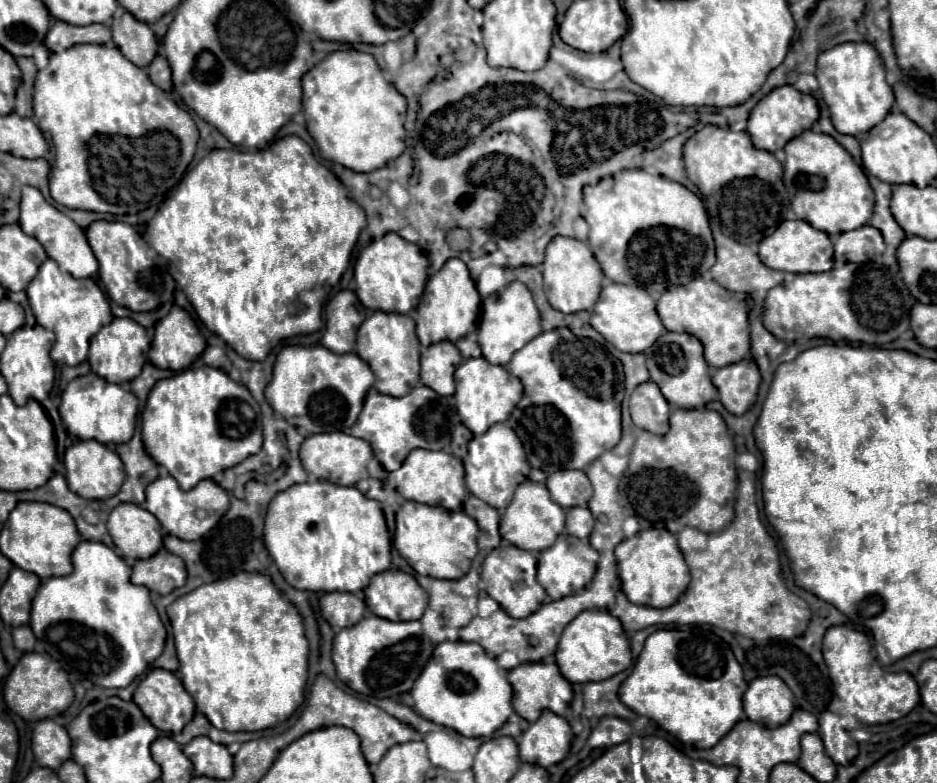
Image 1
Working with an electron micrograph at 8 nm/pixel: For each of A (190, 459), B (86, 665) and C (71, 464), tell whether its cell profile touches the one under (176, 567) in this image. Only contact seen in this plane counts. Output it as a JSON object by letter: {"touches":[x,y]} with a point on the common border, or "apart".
{"A":"apart","B":{"touches":[138,584]},"C":"apart"}

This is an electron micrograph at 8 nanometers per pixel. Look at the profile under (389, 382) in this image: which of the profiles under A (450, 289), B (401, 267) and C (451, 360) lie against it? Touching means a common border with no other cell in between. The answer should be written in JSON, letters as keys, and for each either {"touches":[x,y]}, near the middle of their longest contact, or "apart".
{"A":{"touches":[415,331]},"B":{"touches":[390,312]},"C":{"touches":[419,366]}}

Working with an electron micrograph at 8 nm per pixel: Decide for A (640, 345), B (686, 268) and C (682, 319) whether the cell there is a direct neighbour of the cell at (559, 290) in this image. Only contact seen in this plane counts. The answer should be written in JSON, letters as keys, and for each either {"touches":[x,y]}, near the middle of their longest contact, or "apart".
{"A":{"touches":[598,298]},"B":{"touches":[596,260]},"C":"apart"}

